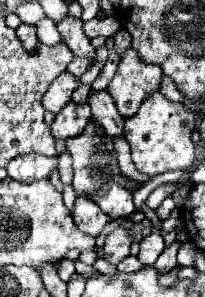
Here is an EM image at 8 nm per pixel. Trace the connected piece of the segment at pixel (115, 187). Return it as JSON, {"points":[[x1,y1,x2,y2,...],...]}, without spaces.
{"points":[[91,121,91,123,87,125,87,129,83,131,83,135,73,137,73,139,67,141,67,151,69,151,69,155,73,157,73,169,75,169,73,187,75,187,77,197,87,195,87,197,89,197,91,201,95,201,95,203,103,209,103,213,107,213,111,219,123,219,123,217,129,217,129,215,135,211,135,207,133,207,133,195,131,195,131,191,127,191,125,187,121,187,121,185,113,179,113,175,111,175,107,163,95,159,95,157,107,155,107,145,105,145,103,137,99,135,99,129,101,129,101,125,97,125,95,121]]}

